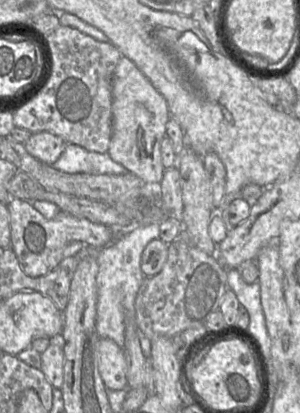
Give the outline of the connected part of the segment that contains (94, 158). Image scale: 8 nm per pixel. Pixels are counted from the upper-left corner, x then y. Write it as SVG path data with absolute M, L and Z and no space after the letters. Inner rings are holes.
M66 144L61 156L51 166L68 174L121 175L128 172L124 166L113 161L108 152L89 151L75 144Z

